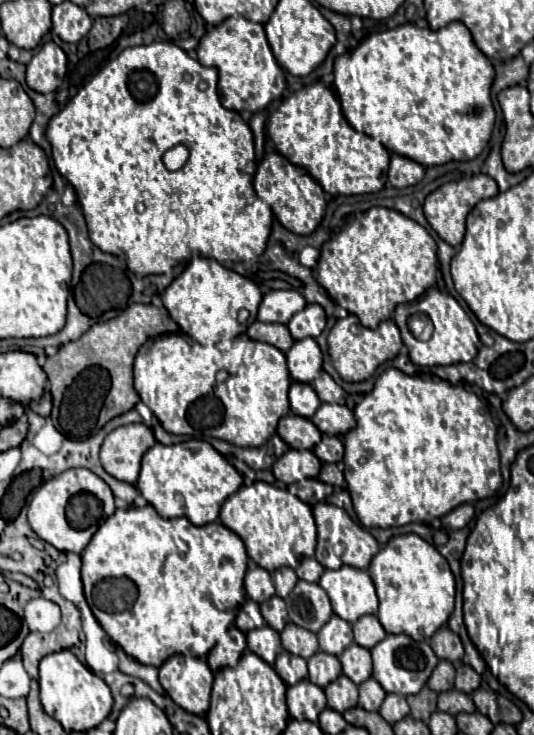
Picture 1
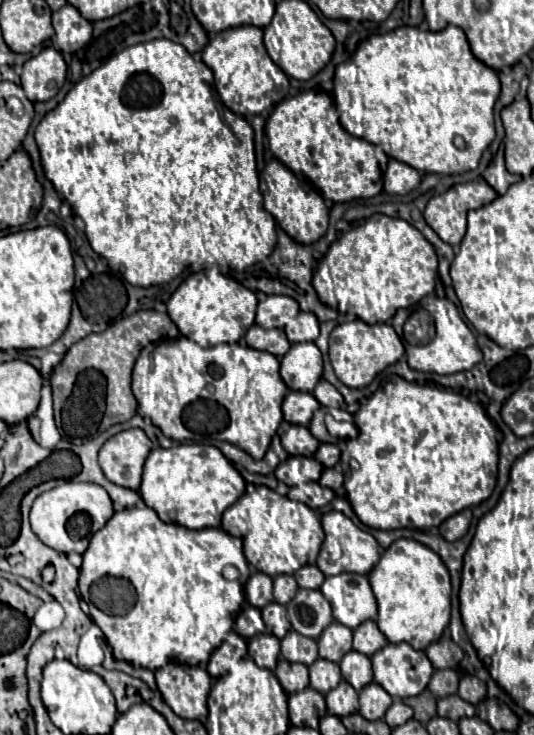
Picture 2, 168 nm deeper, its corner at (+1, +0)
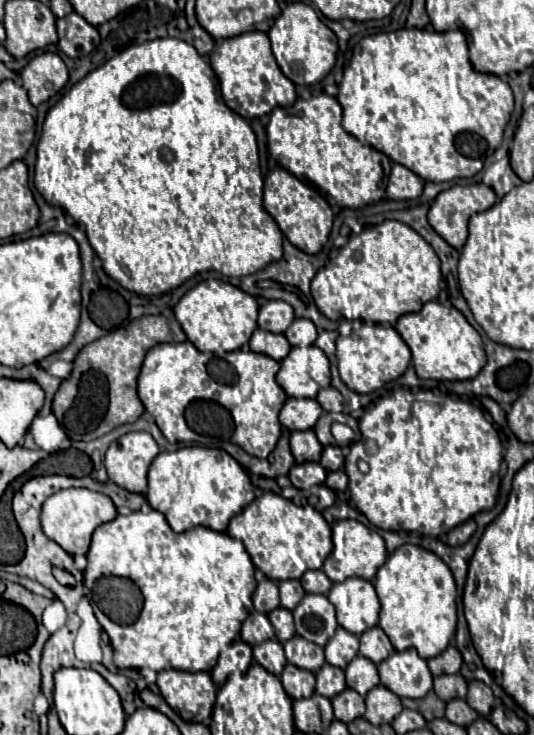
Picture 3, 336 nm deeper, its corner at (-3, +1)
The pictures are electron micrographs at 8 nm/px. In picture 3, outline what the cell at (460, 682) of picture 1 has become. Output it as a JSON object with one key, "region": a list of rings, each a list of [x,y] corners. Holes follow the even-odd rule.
{"region":[[[470,681],[466,701],[474,711],[478,711],[480,715],[486,717],[494,708],[496,699],[488,685],[484,685],[482,681]]]}

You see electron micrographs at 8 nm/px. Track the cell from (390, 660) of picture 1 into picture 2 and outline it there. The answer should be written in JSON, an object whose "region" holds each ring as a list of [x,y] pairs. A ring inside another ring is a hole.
{"region":[[[386,644],[382,650],[378,650],[372,656],[372,668],[374,668],[374,682],[380,684],[392,698],[408,698],[418,696],[430,682],[430,676],[434,672],[430,660],[424,652],[414,650],[410,644]]]}

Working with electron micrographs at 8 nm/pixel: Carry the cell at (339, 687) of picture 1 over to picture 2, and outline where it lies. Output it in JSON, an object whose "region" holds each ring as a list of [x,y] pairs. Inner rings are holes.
{"region":[[[342,680],[338,688],[326,694],[326,704],[328,704],[328,712],[338,718],[344,718],[346,714],[356,714],[358,712],[358,692],[348,682]]]}

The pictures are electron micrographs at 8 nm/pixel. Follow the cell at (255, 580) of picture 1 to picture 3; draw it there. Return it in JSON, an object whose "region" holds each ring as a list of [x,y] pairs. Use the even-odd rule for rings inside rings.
{"region":[[[262,579],[252,595],[254,607],[260,613],[270,613],[270,609],[280,607],[280,599],[278,599],[278,583],[272,579]]]}

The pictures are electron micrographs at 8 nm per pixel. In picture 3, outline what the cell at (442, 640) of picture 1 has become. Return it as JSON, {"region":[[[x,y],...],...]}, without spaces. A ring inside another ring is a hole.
{"region":[[[450,645],[438,657],[428,659],[428,665],[430,665],[430,671],[434,673],[434,677],[444,675],[444,673],[458,673],[460,665],[462,665],[462,655],[454,645]]]}

